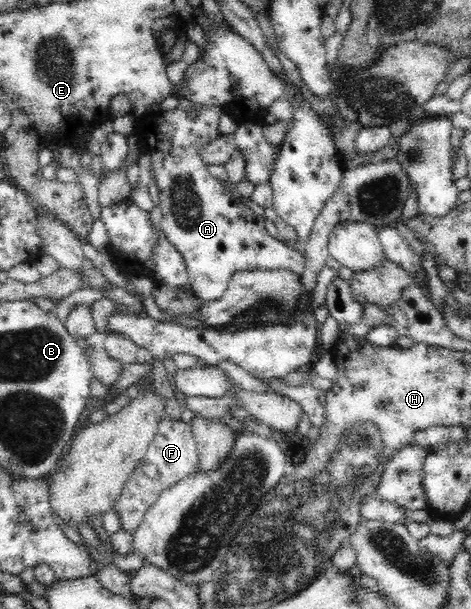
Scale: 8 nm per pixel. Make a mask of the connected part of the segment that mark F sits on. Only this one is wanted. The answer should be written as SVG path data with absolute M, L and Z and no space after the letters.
M164 417L158 423L156 435L148 446L147 452L137 463L129 479L126 480L122 493L113 506L114 511L121 517L121 530L132 534L135 529L138 529L146 511L158 501L158 496L161 495L162 490L168 489L190 474L195 474L198 469L198 446L193 436L191 423L186 423L181 419Z

